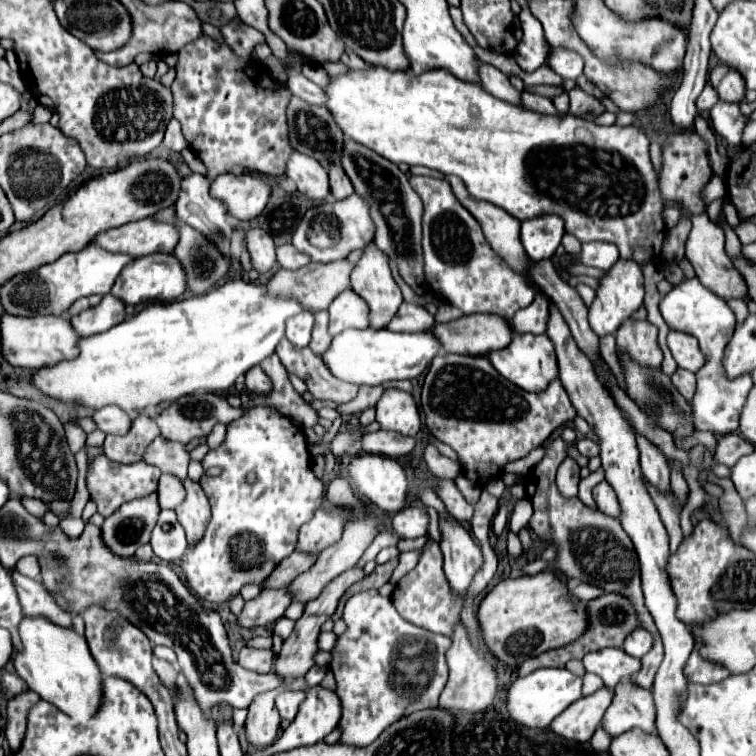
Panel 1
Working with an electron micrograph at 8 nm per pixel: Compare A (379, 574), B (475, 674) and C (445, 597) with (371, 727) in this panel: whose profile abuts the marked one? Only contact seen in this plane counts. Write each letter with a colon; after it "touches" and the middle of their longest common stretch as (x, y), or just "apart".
A: touches (355, 593)
B: touches (447, 671)
C: touches (414, 623)

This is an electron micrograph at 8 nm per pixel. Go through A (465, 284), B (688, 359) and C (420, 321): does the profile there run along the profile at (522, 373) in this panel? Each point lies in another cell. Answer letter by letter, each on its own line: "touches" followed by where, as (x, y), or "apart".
A: apart
B: apart
C: apart

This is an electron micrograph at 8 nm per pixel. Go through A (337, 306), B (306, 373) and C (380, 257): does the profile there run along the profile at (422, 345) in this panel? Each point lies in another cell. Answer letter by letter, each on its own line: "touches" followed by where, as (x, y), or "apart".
A: touches (350, 328)
B: touches (334, 375)
C: touches (377, 328)

